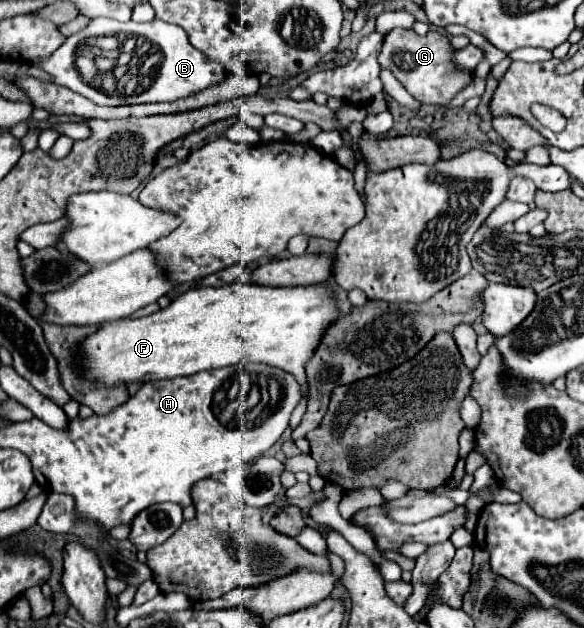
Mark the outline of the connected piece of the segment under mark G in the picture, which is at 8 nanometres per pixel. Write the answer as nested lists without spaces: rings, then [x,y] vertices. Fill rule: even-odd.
[[[396,28],[392,30],[382,46],[380,52],[380,66],[390,70],[396,80],[422,104],[446,104],[450,102],[470,80],[470,74],[458,72],[452,66],[452,44],[446,36],[438,32],[428,32],[426,36],[418,36],[412,30]]]

